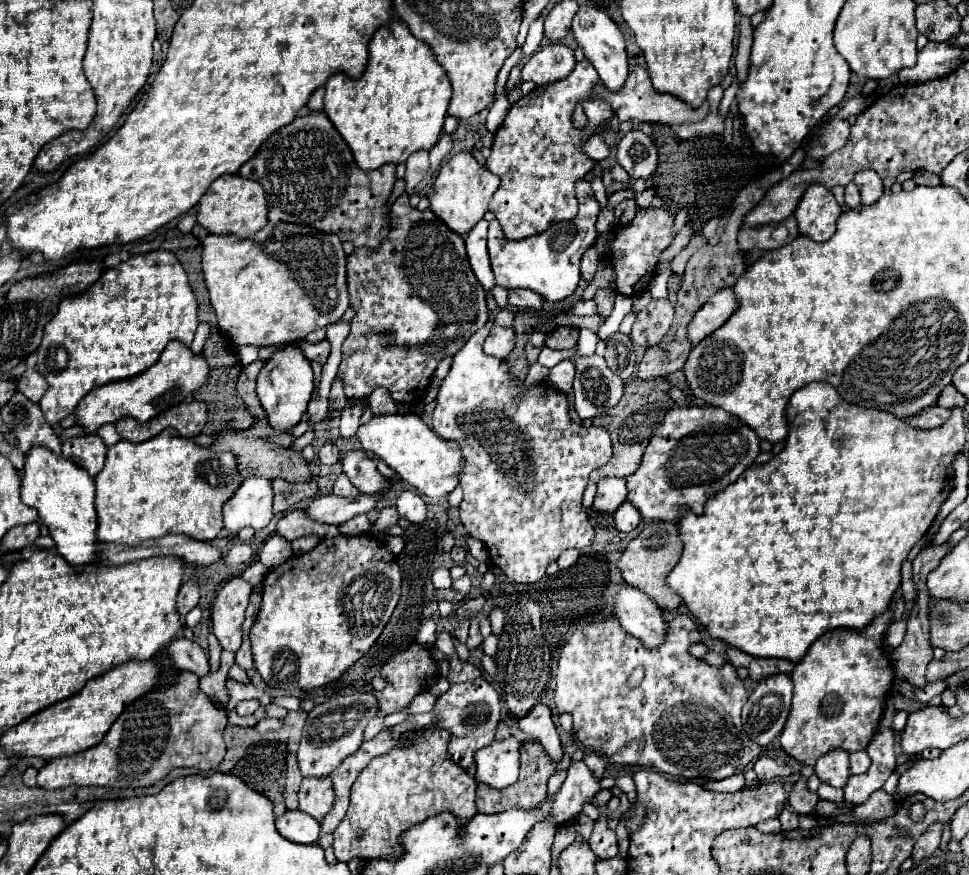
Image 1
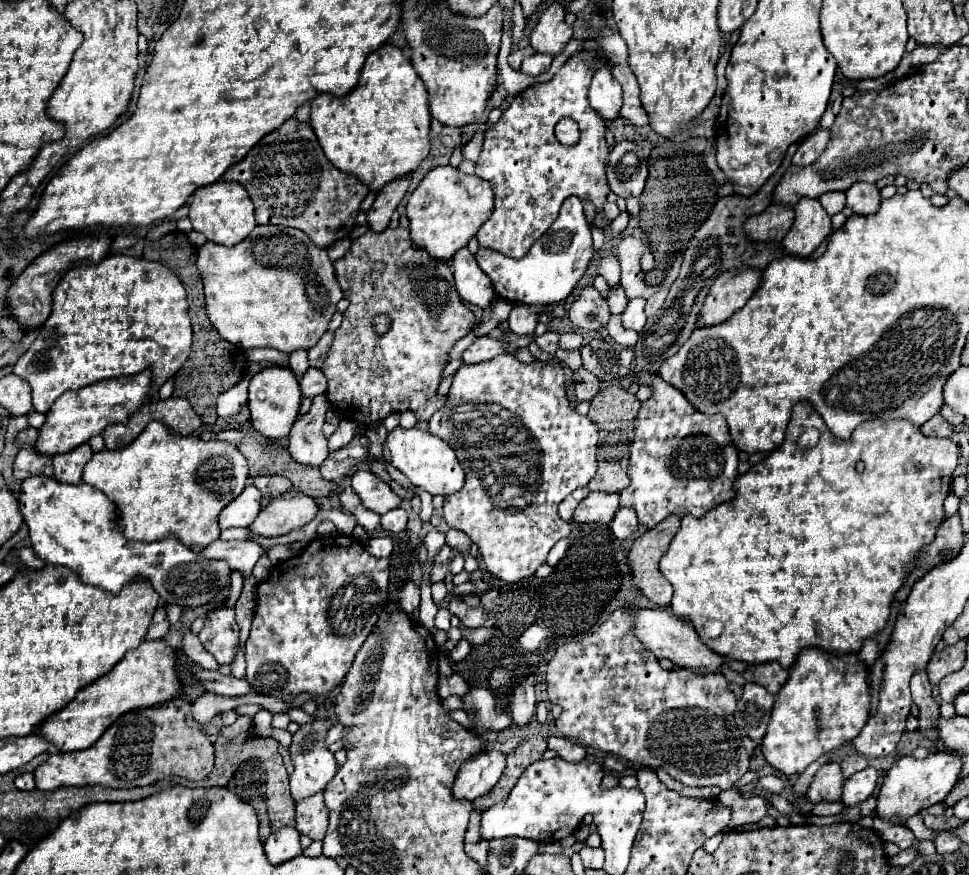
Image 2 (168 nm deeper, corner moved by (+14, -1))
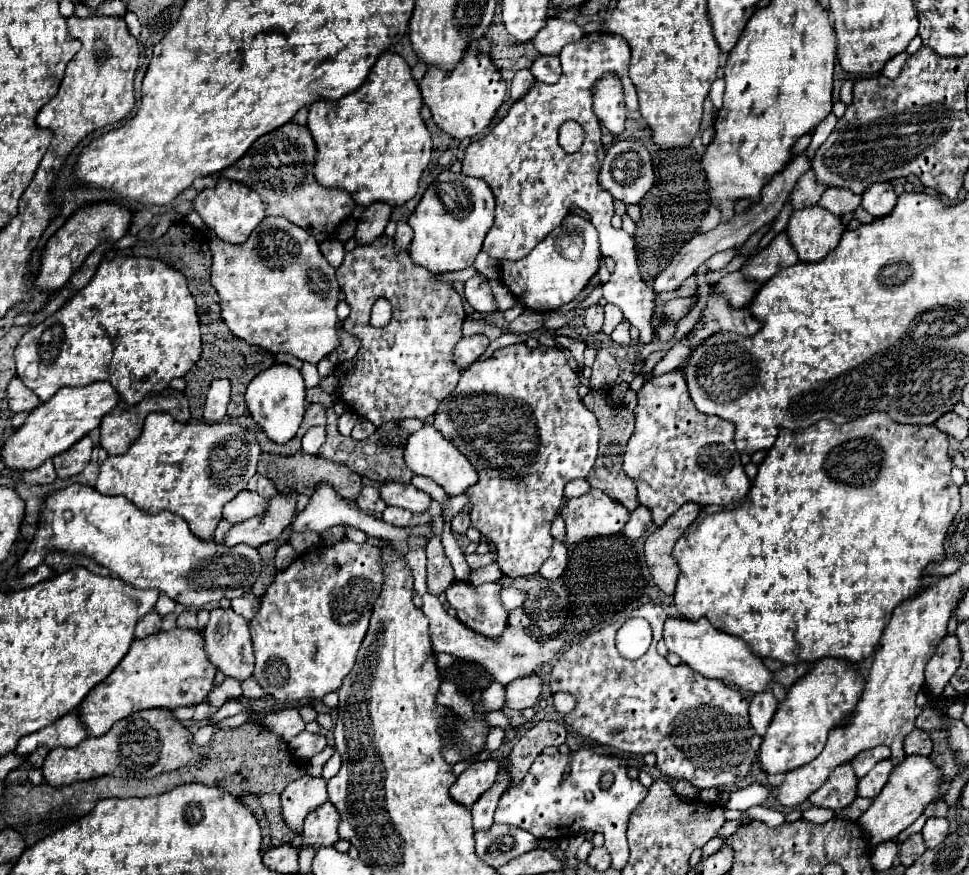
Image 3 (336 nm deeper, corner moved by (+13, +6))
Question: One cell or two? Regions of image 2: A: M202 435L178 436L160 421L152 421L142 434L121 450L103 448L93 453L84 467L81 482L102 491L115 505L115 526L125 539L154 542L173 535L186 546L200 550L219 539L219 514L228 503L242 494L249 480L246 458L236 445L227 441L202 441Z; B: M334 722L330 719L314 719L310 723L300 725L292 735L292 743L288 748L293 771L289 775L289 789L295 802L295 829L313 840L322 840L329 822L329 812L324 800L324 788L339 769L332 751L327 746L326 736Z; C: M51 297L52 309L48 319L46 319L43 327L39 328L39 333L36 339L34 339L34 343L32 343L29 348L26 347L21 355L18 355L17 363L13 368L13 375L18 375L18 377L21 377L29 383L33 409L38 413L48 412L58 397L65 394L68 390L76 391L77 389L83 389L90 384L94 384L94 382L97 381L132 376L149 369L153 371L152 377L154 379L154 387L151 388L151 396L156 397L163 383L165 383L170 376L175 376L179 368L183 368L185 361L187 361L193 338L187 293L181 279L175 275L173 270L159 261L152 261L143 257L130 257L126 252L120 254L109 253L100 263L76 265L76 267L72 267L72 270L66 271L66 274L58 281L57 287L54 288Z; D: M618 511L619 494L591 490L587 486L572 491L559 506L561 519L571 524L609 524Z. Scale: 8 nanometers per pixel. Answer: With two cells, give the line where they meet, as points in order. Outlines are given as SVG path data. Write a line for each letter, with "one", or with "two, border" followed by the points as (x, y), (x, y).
A: one
B: two, border (323, 791), (319, 790), (308, 797), (299, 798), (295, 802)
C: one
D: two, border (591, 490), (573, 510), (573, 521)

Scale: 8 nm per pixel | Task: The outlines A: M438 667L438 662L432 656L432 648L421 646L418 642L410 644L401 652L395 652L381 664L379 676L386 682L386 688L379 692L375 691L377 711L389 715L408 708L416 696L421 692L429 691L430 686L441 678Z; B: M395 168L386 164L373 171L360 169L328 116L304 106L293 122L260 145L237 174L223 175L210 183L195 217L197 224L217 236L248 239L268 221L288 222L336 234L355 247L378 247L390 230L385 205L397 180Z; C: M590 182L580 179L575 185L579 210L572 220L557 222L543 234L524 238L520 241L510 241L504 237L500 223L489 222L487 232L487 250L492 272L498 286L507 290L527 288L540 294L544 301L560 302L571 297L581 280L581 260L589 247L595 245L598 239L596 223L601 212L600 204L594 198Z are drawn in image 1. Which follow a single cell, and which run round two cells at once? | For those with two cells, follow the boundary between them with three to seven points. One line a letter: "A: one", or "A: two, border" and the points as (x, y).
A: one
B: two, border (236, 174), (259, 183), (265, 196), (268, 220)
C: one

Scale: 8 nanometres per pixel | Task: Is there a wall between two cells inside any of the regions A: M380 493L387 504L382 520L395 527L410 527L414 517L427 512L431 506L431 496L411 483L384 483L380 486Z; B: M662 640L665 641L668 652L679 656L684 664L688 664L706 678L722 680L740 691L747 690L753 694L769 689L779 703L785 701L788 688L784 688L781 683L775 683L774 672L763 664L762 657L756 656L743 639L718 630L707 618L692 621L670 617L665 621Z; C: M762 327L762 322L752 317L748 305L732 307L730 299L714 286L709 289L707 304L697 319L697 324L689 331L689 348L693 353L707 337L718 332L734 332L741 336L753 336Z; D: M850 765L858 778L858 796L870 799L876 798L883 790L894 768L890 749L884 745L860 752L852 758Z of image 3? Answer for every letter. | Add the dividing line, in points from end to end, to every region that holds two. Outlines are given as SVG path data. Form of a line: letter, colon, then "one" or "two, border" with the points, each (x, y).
A: two, border (387, 506), (403, 507), (414, 516)
B: one
C: one
D: two, border (889, 759), (881, 759), (858, 779)

